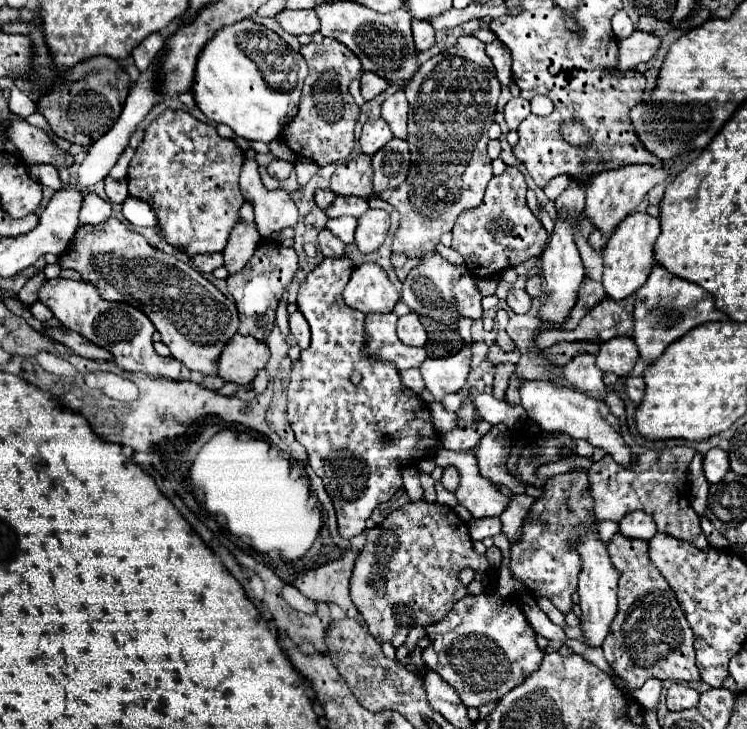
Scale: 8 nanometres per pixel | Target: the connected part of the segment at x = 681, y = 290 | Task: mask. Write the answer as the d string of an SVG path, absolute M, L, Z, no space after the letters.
M654 263L654 269L646 283L634 293L634 343L640 351L640 357L644 365L652 365L664 349L686 335L690 329L708 323L708 321L726 321L728 315L724 311L718 311L714 305L714 297L702 289L700 285L676 277L668 273L660 263Z

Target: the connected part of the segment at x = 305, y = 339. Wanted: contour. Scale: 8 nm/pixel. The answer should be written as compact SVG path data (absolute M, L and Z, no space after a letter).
M300 311L290 315L290 333L300 349L306 349L310 345L310 327Z

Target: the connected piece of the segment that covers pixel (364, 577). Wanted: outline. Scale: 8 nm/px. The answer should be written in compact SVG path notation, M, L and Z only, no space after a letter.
M424 499L408 503L392 511L380 525L366 529L364 533L366 533L366 545L356 557L350 581L350 595L362 615L362 621L368 627L368 633L376 637L380 643L390 643L396 649L404 645L408 631L412 627L442 621L446 613L454 607L454 603L466 597L468 591L458 581L458 573L462 567L472 567L474 571L488 569L486 557L476 555L472 551L472 539L470 533L466 531L466 523L456 515L454 509L440 503L428 503Z

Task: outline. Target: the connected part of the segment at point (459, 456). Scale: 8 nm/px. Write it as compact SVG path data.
M442 449L436 461L450 461L460 473L460 485L454 491L460 505L464 505L472 517L496 517L508 505L508 495L504 495L496 485L484 479L478 471L476 457L472 451L448 451Z

